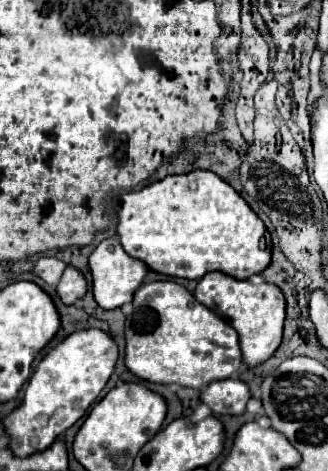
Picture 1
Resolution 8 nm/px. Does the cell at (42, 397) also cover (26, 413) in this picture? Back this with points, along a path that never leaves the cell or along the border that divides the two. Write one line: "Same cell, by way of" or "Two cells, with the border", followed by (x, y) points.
Same cell, by way of (31, 402)

